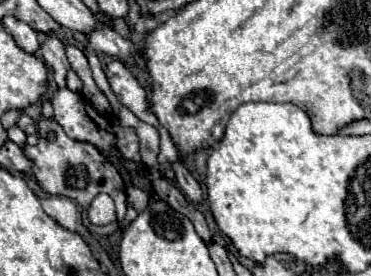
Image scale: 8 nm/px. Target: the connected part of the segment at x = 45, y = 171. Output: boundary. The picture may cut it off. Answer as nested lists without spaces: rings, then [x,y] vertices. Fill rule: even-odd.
[[[41,119],[37,127],[39,127],[39,145],[35,145],[35,147],[25,145],[25,149],[23,149],[23,153],[27,155],[27,159],[33,161],[31,169],[33,169],[33,175],[37,179],[37,183],[43,187],[43,191],[47,191],[51,195],[63,195],[63,197],[75,199],[83,207],[83,225],[91,233],[99,233],[99,235],[111,235],[111,233],[115,233],[119,229],[119,223],[125,219],[125,205],[127,205],[127,195],[125,195],[125,187],[123,187],[123,179],[121,179],[119,171],[111,163],[107,163],[107,159],[101,155],[101,151],[97,147],[67,137],[67,133],[55,121]],[[49,133],[55,135],[53,141],[49,141]],[[67,165],[83,165],[87,169],[89,183],[87,183],[85,189],[73,189],[73,187],[67,185],[67,175],[65,175],[65,167]],[[97,193],[107,193],[115,201],[117,223],[109,223],[109,225],[103,225],[103,227],[95,227],[95,225],[89,223],[89,219],[87,219],[87,207],[89,207],[89,203],[93,201],[93,197]]]

